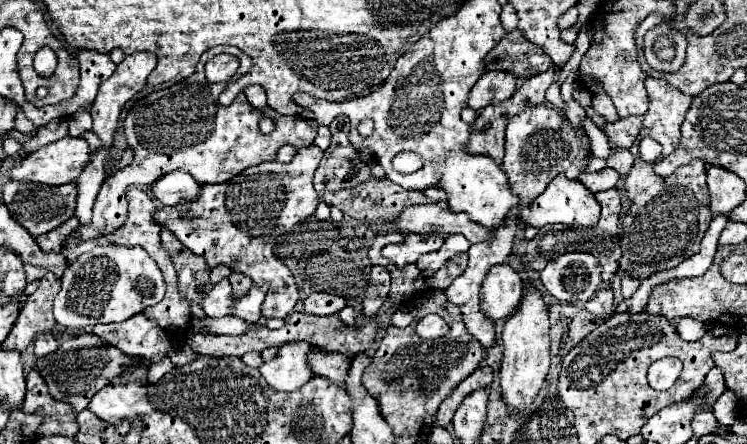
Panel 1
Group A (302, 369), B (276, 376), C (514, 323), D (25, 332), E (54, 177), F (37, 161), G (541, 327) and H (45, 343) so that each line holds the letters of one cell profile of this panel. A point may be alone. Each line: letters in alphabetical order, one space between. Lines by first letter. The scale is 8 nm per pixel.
A B
C G
D
E F
H

